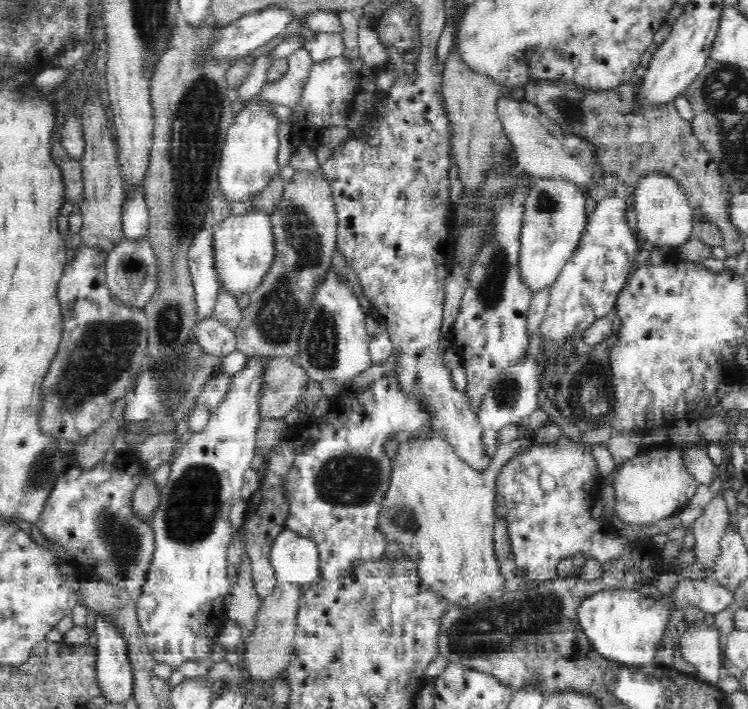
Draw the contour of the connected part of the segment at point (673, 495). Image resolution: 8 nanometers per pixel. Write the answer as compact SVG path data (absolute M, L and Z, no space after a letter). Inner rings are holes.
M674 447L665 450L653 449L648 454L632 457L618 469L617 473L611 474L615 475L615 478L612 478L615 488L615 513L631 525L653 525L661 518L668 518L694 496L697 488L697 480L687 471L679 450Z

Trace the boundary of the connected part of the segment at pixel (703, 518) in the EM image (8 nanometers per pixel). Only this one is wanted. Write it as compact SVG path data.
M719 491L706 504L705 510L692 524L695 536L695 556L711 574L721 551L721 542L728 527L732 526L728 505Z

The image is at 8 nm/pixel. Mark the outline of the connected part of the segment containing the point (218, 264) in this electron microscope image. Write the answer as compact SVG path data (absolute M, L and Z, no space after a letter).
M262 208L246 214L230 215L214 226L210 244L212 249L212 271L216 271L216 280L220 290L237 298L242 294L253 293L263 284L264 277L275 260L275 234L271 216Z

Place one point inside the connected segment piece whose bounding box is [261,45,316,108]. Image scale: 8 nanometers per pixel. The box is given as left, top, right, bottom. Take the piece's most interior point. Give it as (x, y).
(289, 90)

